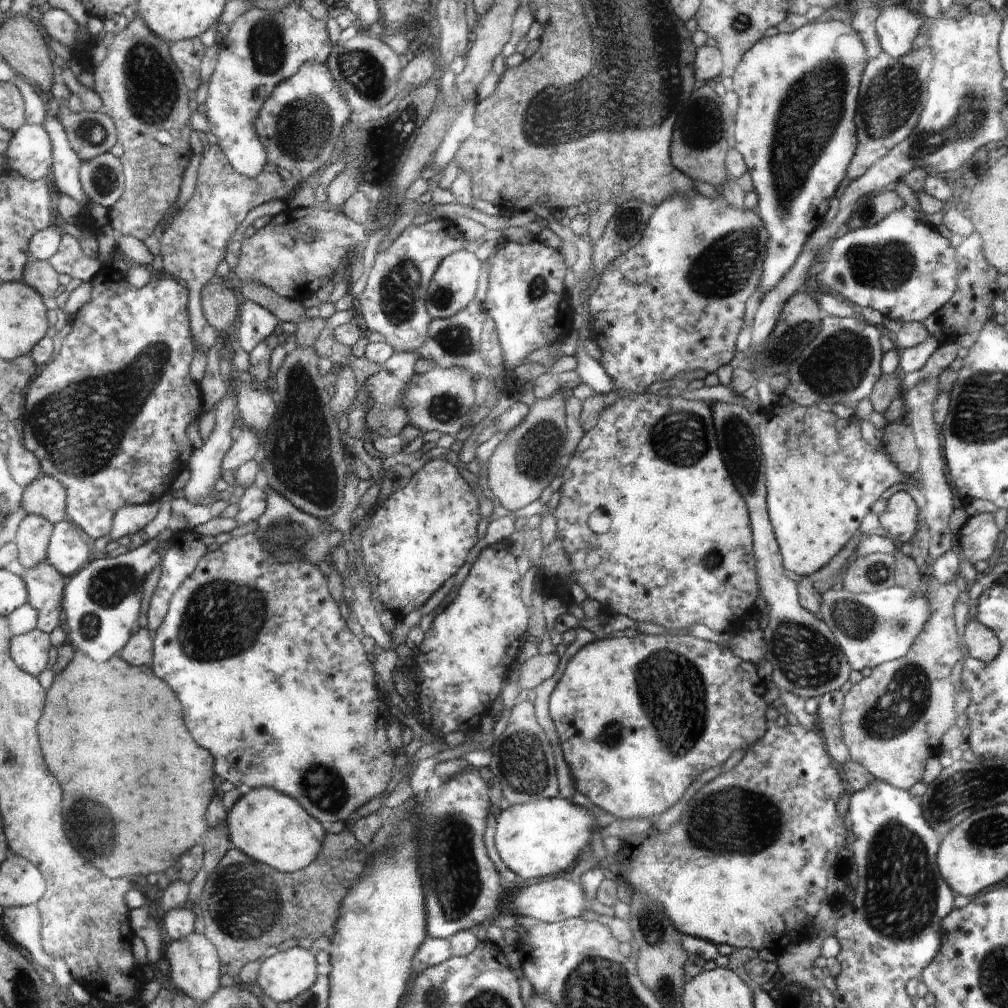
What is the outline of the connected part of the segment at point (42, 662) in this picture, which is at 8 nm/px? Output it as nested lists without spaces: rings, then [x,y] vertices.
[[[38,628],[34,632],[15,636],[12,654],[16,656],[16,662],[26,672],[32,672],[34,676],[40,676],[48,664],[50,664],[50,650],[52,650],[52,638],[50,633]]]

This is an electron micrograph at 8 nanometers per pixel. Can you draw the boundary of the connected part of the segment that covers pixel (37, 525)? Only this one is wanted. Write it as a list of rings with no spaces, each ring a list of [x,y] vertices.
[[[29,514],[21,523],[15,543],[24,568],[34,568],[40,562],[49,560],[49,548],[54,532],[55,525],[38,514]]]

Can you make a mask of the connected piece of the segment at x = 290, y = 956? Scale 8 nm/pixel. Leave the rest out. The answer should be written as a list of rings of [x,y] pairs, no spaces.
[[[290,948],[266,958],[258,970],[254,985],[269,998],[278,1002],[289,1002],[303,995],[316,983],[316,960],[310,950]]]

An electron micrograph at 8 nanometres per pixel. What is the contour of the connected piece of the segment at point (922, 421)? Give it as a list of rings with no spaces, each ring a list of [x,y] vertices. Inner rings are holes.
[[[936,376],[920,380],[912,390],[903,392],[904,405],[908,412],[908,424],[912,428],[916,448],[920,452],[918,471],[916,475],[919,490],[924,494],[924,520],[930,534],[928,553],[936,560],[944,556],[946,552],[951,552],[953,540],[950,532],[950,514],[956,510],[956,488],[950,488],[944,475],[944,458],[941,452],[941,428],[934,420],[934,402],[938,397],[938,382]]]

